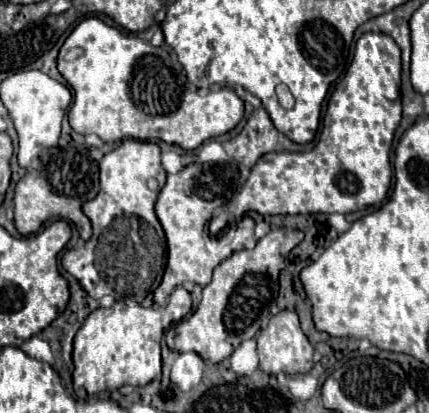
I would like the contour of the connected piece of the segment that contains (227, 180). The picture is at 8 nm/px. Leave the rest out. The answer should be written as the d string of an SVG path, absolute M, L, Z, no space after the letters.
M189 164L181 172L167 176L167 184L159 192L155 212L167 238L165 274L173 272L173 278L179 284L193 282L199 286L207 286L211 282L211 272L215 270L215 266L219 266L233 252L243 248L253 248L256 245L255 222L249 216L244 216L236 226L227 228L228 231L219 238L211 238L207 232L211 210L215 210L215 206L223 206L225 198L231 198L237 192L235 180L237 180L235 168L219 170L219 166L213 166L205 172L203 164Z

